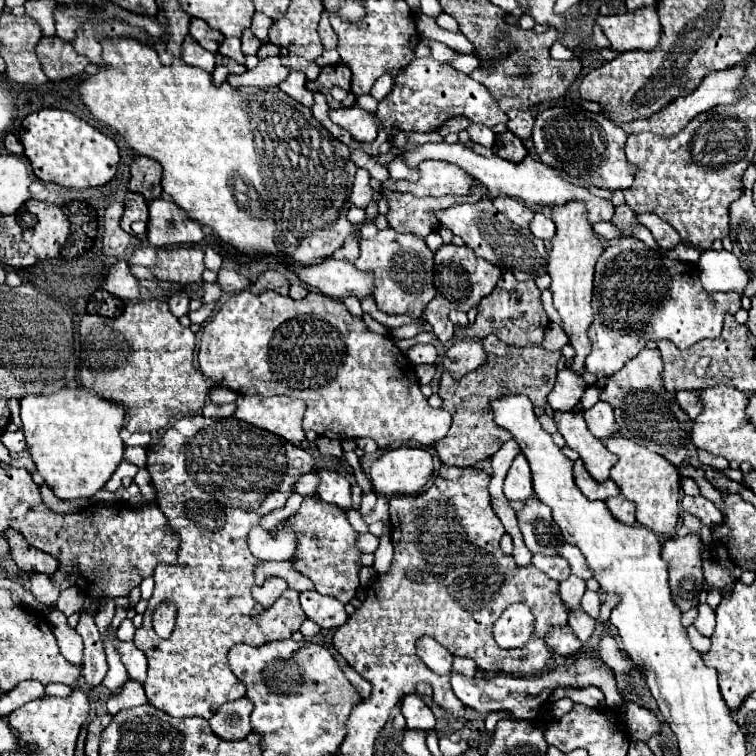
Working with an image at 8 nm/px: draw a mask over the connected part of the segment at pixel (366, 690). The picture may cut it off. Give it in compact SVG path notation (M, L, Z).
M350 666L345 668L345 674L347 674L347 679L357 688L357 691L361 694L363 699L366 699L371 694L371 684L362 678L353 668Z

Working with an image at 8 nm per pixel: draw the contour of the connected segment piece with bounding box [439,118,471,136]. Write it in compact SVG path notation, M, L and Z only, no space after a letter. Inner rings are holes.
M453 118L453 120L449 120L447 124L443 124L441 126L441 136L447 136L449 132L461 132L461 130L465 130L467 126L469 126L471 122L469 122L469 118Z

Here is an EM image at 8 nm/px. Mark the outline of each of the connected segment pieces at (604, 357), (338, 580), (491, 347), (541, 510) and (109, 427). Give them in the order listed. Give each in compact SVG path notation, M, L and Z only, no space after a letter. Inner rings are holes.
M631 236L631 238L619 238L615 244L607 246L605 252L601 254L601 258L597 260L597 266L595 266L595 290L593 290L593 302L591 302L591 304L593 304L593 308L595 308L595 320L593 320L591 328L589 328L589 336L591 336L591 346L593 346L593 350L591 350L591 354L587 356L587 360L585 360L585 370L587 370L589 374L593 374L595 378L609 378L609 376L613 376L629 358L633 358L639 350L643 350L649 340L653 340L653 342L669 340L669 342L673 342L679 350L685 350L685 348L689 348L691 344L697 344L697 342L703 340L703 338L715 338L715 336L719 336L721 330L723 330L723 318L725 318L725 314L735 314L735 312L741 308L741 296L735 294L735 292L729 292L729 294L707 294L707 292L701 288L701 284L699 284L699 268L697 268L695 264L683 264L683 262L679 262L679 260L665 258L663 254L659 254L659 252L647 248L641 240L637 240L635 236Z
M315 496L305 498L299 512L289 520L293 520L293 528L299 538L297 552L293 556L295 568L313 580L317 592L333 596L343 604L351 602L359 586L361 566L357 564L357 558L361 556L361 552L355 548L357 532L351 528L345 512L339 506L327 504Z
M497 336L483 338L483 348L487 352L487 362L483 368L463 376L459 382L451 376L451 372L443 372L439 384L439 396L443 400L443 408L453 416L453 424L447 436L435 444L437 456L447 466L469 468L479 460L491 458L507 440L511 440L511 432L499 428L493 420L491 402L499 400L507 394L525 394L533 402L535 414L543 416L547 406L547 394L555 386L555 378L561 364L561 350L547 350L541 344L527 344L523 348L507 346Z
M533 496L525 502L525 508L517 512L517 520L519 520L523 540L533 554L557 556L563 536L551 516L549 506L545 506Z
M61 388L55 394L39 396L27 394L21 400L21 422L27 446L31 450L31 458L37 466L37 472L43 476L45 484L53 490L53 494L61 500L75 500L75 498L91 498L97 490L101 490L111 474L123 460L123 442L119 438L119 430L123 428L125 412L119 404L107 402L85 388Z

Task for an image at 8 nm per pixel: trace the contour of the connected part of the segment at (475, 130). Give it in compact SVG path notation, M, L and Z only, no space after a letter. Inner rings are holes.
M471 124L471 126L467 128L467 132L469 132L469 136L471 136L473 142L483 144L483 146L487 146L487 148L493 148L495 134L493 134L493 130L491 130L489 126L485 126L485 124Z

